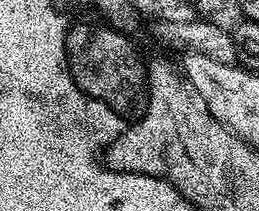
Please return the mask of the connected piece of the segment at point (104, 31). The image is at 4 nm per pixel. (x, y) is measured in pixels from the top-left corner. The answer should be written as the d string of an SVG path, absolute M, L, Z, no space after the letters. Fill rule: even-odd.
M72 23L68 27L67 65L71 67L71 76L75 80L75 85L86 96L97 98L119 115L131 118L146 105L149 99L145 60L144 57L139 57L138 50L131 45L130 35L106 23L103 24Z

